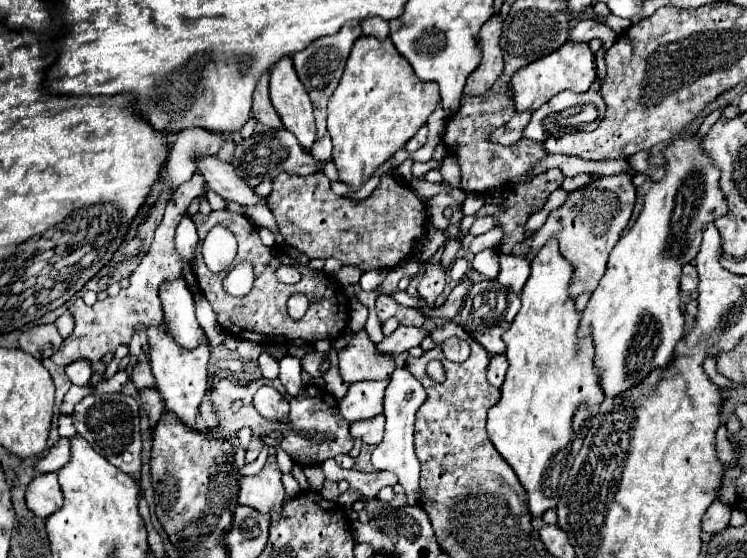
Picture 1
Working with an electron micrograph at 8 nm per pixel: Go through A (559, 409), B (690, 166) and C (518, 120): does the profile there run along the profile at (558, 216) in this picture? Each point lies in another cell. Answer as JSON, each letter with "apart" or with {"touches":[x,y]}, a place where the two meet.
{"A":{"touches":[564,257]},"B":{"touches":[607,261]},"C":"apart"}

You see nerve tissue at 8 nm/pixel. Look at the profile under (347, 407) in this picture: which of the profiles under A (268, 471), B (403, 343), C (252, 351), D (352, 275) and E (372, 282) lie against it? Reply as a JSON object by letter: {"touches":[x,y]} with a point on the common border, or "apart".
{"A":"apart","B":"apart","C":"apart","D":"apart","E":"apart"}

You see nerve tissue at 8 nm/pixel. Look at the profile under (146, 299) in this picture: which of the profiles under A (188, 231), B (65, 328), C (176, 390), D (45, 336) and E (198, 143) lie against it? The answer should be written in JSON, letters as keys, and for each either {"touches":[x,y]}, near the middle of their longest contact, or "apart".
{"A":{"touches":[176,248]},"B":{"touches":[73,322]},"C":{"touches":[154,324]},"D":{"touches":[58,348]},"E":{"touches":[185,181]}}

